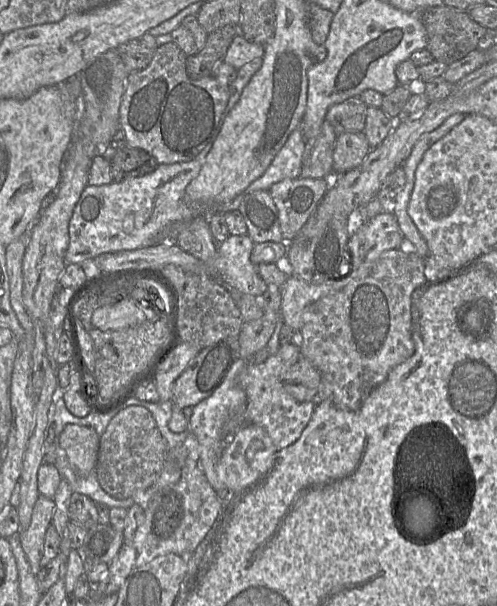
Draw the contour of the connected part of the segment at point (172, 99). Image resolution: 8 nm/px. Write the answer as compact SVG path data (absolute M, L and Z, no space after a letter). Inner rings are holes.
M168 42L155 49L150 64L143 70L129 73L119 110L119 125L127 146L139 148L153 156L159 164L173 164L193 160L216 133L229 101L229 85L213 75L198 79L188 76L186 54L174 43Z

